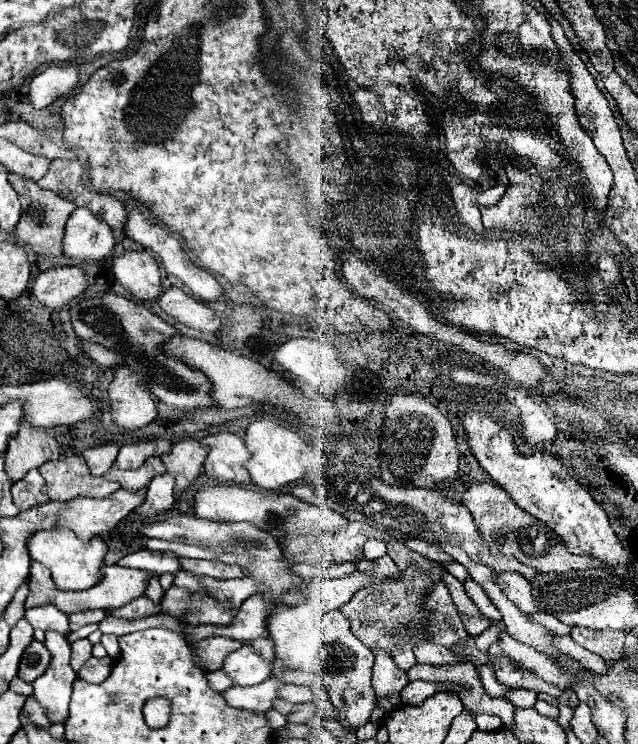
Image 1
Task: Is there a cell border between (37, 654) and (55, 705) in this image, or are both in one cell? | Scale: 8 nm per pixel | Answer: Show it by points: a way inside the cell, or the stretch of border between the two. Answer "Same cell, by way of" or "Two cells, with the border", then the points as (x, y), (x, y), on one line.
Two cells, with the border (32, 684), (46, 672), (51, 661), (51, 653), (48, 651), (45, 643)

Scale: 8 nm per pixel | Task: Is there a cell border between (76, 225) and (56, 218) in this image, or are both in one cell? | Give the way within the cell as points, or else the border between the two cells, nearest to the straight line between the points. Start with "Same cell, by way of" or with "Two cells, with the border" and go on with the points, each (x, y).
Two cells, with the border (63, 254), (64, 227), (66, 226), (66, 221), (68, 221), (68, 219), (70, 218), (72, 211), (74, 211), (74, 209), (77, 209), (77, 207)

